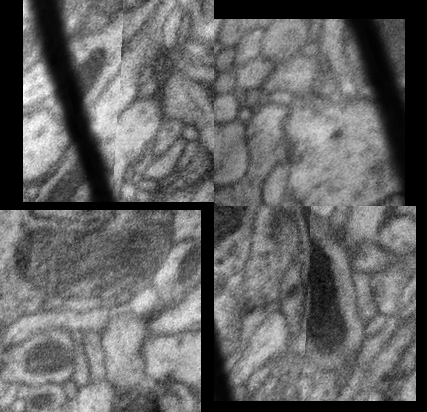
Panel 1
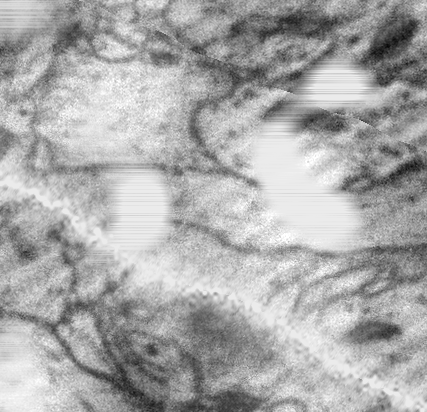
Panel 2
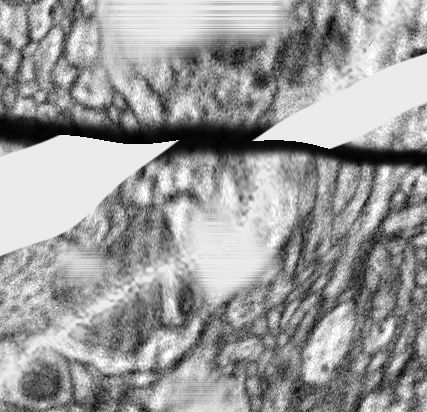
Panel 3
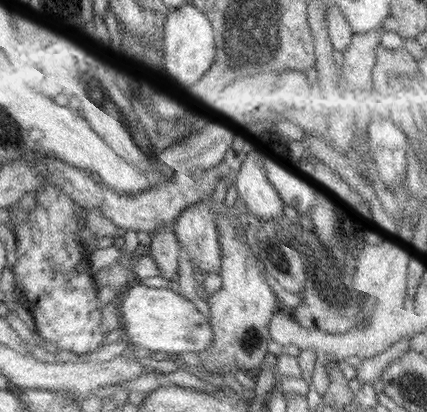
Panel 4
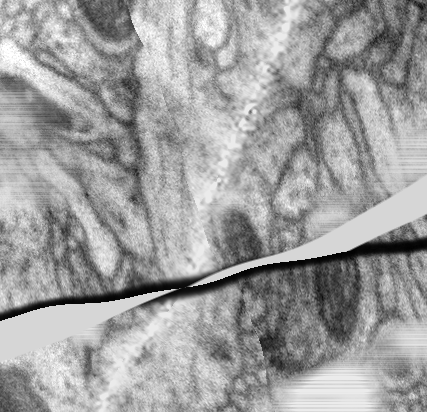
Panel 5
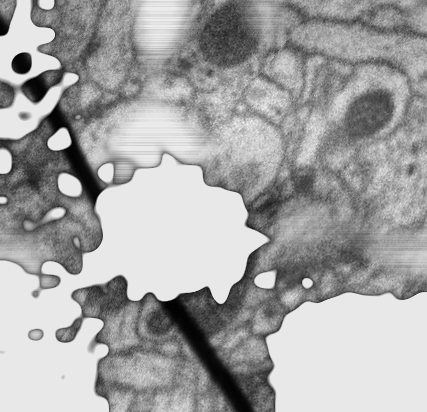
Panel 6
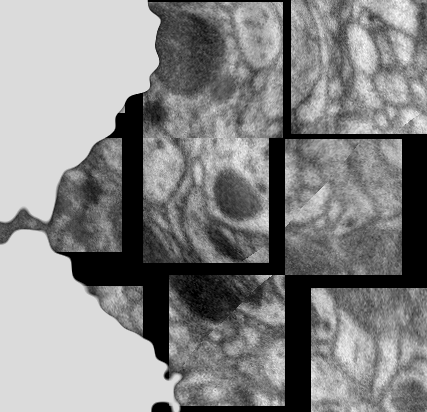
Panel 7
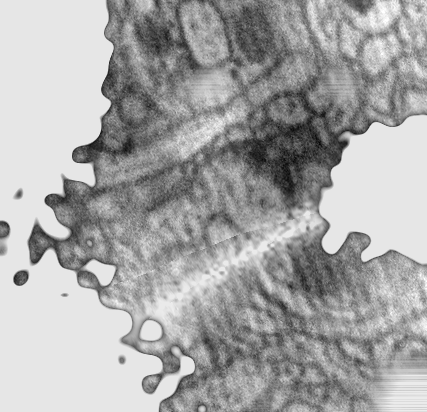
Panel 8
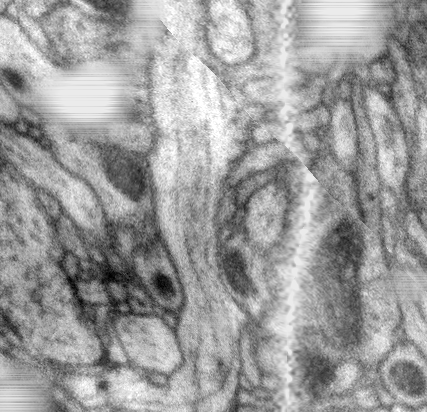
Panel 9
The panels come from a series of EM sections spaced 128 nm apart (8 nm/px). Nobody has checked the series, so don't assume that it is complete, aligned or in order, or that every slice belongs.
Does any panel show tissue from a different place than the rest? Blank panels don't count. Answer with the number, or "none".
2

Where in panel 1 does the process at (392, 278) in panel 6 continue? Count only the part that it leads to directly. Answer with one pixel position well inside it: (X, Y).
(127, 138)

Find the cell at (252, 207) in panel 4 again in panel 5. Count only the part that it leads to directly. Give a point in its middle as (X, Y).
(273, 146)

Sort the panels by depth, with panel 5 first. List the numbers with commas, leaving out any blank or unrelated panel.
5, 9, 4, 8, 3, 1, 7, 6

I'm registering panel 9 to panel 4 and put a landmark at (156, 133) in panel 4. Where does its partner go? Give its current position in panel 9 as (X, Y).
(148, 161)

